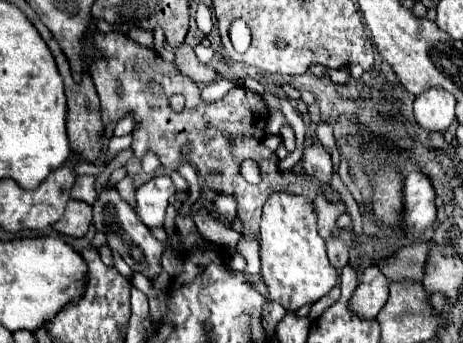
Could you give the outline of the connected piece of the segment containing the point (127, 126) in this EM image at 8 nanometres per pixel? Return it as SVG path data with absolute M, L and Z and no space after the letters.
M127 115L116 124L113 136L121 137L124 135L128 135L133 131L133 129L134 129L133 118L131 115Z

